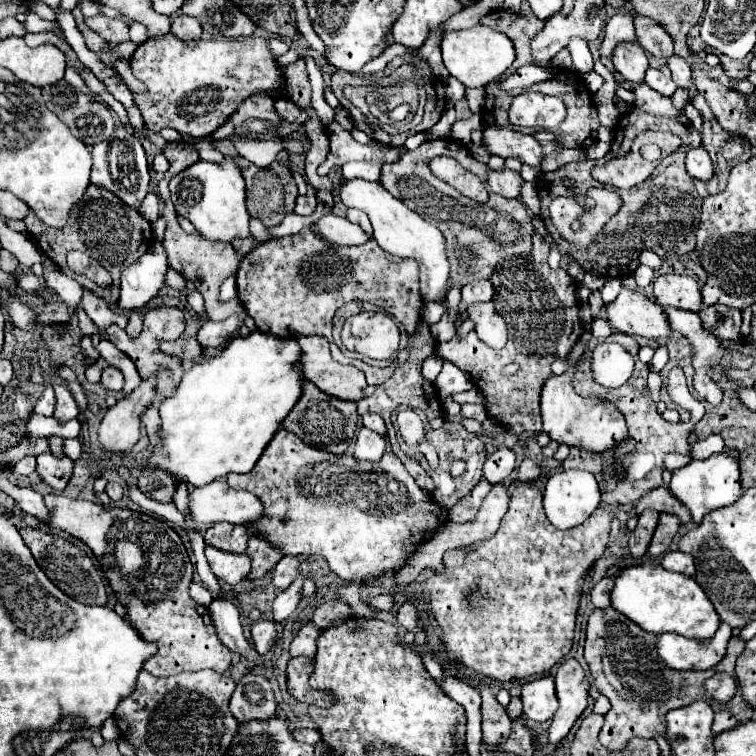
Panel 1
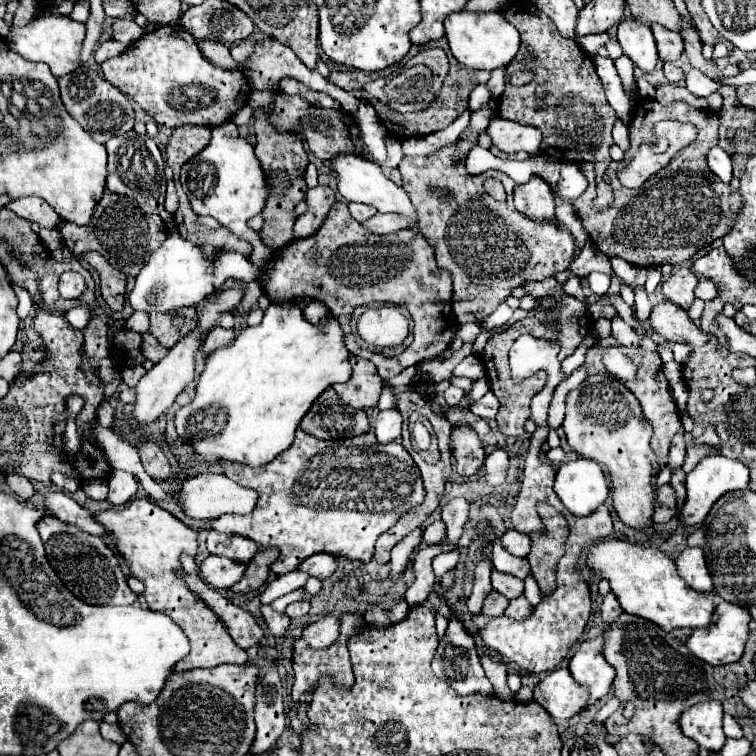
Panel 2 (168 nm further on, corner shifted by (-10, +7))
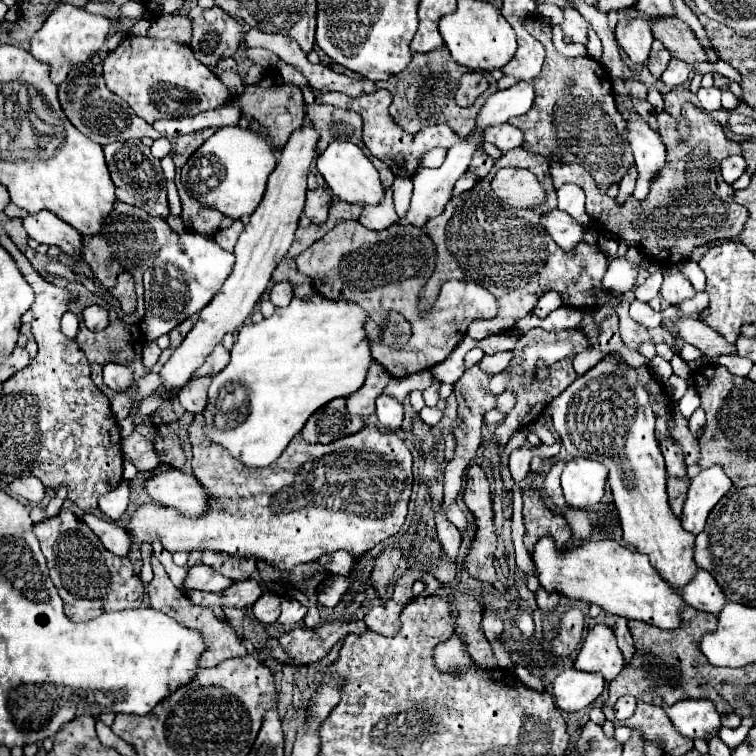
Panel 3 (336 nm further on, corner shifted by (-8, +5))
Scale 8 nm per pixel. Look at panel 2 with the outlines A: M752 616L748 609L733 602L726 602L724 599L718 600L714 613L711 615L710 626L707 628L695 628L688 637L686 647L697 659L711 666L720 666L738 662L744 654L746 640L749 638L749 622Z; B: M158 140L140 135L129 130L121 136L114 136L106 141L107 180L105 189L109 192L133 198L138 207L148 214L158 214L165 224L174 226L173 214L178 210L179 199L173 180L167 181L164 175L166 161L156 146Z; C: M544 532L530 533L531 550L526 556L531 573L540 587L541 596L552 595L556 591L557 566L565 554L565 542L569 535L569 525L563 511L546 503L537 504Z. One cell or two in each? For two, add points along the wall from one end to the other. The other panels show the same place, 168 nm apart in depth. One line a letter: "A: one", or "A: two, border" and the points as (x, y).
A: one
B: two, border (167, 181), (163, 205), (172, 214)
C: one

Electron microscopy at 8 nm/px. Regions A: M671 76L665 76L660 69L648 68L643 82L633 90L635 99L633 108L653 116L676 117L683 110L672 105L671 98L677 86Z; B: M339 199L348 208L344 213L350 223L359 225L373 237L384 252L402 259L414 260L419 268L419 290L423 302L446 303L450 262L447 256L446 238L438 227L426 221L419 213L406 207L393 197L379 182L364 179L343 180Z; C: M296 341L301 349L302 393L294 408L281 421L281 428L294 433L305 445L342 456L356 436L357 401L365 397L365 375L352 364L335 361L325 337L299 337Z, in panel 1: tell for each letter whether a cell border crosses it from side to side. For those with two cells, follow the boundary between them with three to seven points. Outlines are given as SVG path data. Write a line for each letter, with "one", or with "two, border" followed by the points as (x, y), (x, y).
A: two, border (643, 83), (661, 95), (669, 97)
B: two, border (348, 208), (357, 208), (367, 216), (372, 229), (372, 236)
C: two, border (303, 378), (305, 377), (310, 380), (329, 394), (356, 402)

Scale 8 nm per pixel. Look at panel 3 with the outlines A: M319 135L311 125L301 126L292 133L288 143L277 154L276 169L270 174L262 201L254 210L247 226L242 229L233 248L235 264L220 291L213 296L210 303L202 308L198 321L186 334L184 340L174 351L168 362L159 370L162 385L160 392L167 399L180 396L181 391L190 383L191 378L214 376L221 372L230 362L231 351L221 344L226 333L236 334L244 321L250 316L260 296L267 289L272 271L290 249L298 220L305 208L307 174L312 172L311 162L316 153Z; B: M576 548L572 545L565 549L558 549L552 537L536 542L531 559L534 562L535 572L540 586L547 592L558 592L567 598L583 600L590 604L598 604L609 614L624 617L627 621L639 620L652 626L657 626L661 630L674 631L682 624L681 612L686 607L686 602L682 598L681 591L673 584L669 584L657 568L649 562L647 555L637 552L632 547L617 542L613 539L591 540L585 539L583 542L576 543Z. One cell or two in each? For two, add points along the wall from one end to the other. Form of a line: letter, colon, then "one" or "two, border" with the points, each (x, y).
A: two, border (220, 343), (206, 356), (204, 361), (193, 372), (193, 376)
B: one

